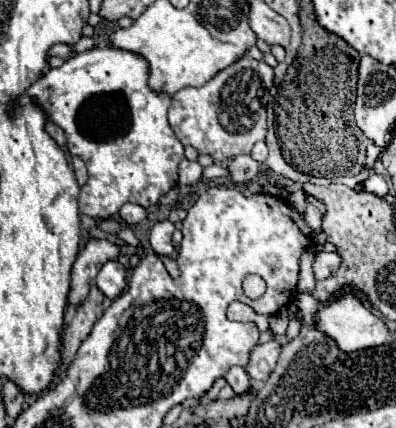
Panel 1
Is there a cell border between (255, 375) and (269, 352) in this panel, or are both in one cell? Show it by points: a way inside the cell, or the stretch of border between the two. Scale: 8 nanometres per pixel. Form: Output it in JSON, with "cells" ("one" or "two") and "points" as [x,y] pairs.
{"cells":"one","points":[[255,361]]}

